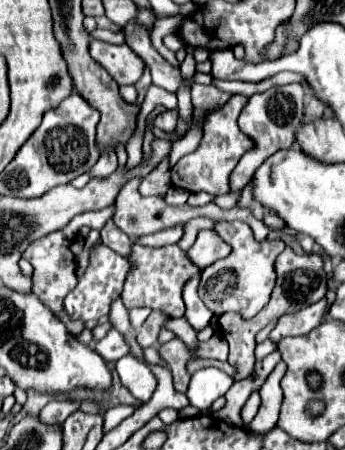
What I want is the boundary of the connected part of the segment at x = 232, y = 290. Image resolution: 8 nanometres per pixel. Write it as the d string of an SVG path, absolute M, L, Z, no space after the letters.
M218 222L214 228L234 250L228 258L204 268L200 280L200 298L214 314L240 312L242 318L254 318L270 300L270 292L276 282L274 262L286 248L282 240L256 242L250 228L242 228L242 222Z

